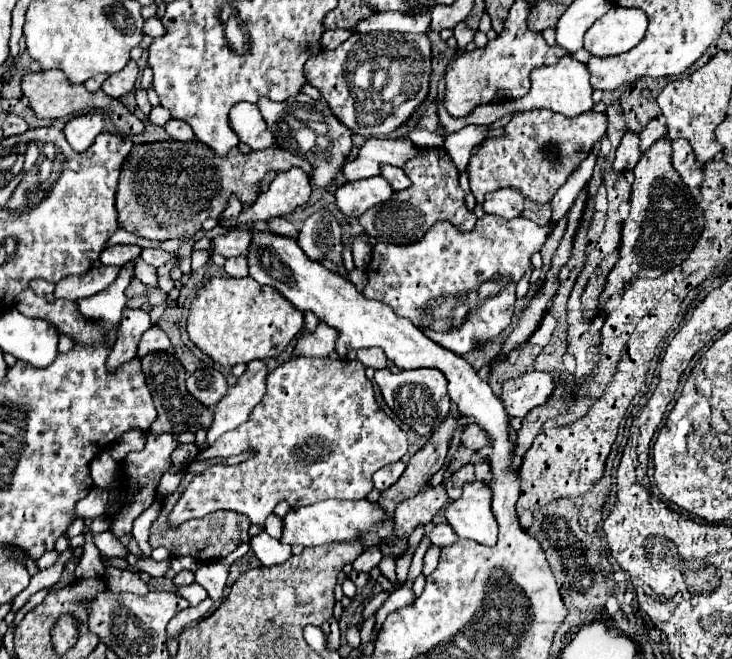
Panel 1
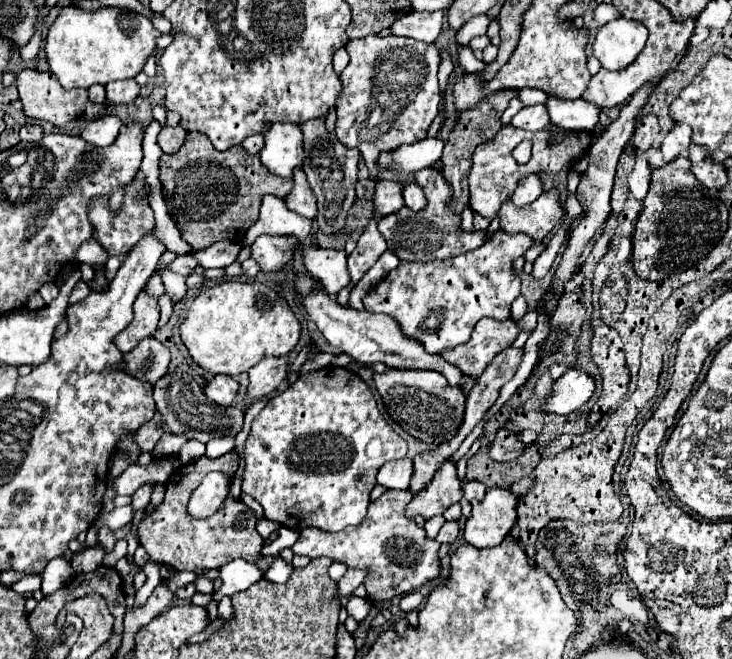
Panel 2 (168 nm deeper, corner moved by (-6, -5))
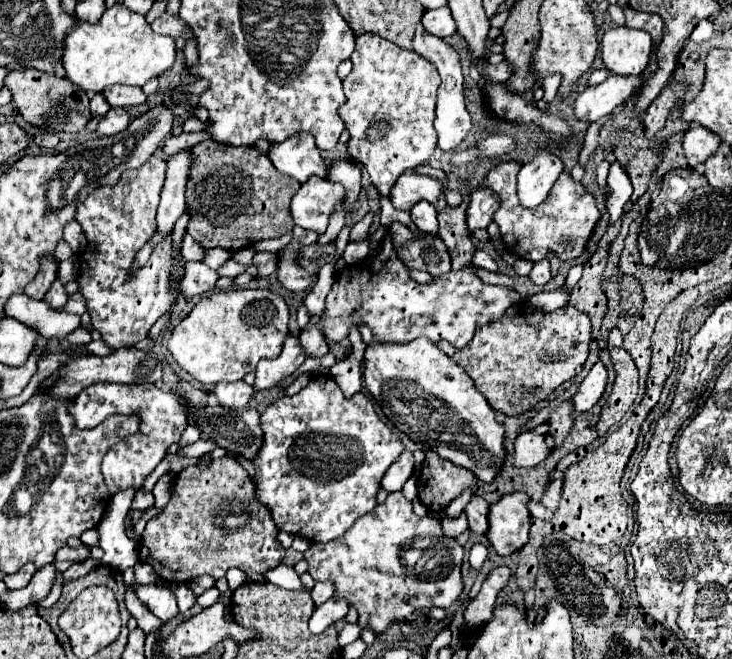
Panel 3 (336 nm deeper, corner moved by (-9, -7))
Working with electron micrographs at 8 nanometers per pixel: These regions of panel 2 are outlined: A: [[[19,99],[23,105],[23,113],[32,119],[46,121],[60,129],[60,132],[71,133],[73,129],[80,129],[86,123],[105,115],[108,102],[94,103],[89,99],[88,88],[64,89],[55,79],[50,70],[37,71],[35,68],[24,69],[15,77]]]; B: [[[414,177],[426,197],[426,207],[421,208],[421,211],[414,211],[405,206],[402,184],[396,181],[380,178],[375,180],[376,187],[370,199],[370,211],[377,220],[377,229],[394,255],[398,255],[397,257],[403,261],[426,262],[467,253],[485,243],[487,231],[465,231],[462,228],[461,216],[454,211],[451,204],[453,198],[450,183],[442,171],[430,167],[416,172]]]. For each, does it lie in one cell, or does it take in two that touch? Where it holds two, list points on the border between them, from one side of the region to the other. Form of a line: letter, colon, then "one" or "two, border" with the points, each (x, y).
A: one
B: two, border (404, 206), (389, 214), (385, 214), (377, 220)

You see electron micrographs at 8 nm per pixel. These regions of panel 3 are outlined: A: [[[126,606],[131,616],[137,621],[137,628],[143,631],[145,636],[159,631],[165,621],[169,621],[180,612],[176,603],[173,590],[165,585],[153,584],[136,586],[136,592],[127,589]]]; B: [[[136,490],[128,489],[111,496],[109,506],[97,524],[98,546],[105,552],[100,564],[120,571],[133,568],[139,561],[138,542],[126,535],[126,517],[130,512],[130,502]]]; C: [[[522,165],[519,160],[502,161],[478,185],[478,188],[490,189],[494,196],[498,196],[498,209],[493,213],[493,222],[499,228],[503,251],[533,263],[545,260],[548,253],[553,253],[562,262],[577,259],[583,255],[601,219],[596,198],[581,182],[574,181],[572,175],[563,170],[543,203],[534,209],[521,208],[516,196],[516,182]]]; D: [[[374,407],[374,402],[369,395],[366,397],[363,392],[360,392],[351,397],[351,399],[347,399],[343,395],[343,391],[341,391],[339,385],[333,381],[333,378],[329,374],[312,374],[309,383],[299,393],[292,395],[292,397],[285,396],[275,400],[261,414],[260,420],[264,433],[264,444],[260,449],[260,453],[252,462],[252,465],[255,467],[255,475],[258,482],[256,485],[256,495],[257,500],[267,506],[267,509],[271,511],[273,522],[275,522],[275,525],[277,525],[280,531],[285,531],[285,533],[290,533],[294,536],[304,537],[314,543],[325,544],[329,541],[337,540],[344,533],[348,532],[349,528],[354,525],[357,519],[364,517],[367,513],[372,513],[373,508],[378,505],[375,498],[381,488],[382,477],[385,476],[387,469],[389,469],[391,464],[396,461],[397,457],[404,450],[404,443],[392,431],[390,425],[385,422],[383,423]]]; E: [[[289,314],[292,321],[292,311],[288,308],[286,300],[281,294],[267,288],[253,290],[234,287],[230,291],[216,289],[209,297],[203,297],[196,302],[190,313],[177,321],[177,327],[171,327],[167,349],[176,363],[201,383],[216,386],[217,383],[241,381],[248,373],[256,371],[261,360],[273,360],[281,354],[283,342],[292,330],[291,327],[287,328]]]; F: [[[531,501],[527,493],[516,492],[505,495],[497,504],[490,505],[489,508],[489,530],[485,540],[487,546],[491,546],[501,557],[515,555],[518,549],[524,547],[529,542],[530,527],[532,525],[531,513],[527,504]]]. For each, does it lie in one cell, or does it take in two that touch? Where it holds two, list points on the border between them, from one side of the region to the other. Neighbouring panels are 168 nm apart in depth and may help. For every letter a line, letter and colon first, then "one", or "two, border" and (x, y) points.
A: two, border (136, 592), (136, 596), (156, 616), (164, 621)
B: one
C: one
D: one
E: one
F: one

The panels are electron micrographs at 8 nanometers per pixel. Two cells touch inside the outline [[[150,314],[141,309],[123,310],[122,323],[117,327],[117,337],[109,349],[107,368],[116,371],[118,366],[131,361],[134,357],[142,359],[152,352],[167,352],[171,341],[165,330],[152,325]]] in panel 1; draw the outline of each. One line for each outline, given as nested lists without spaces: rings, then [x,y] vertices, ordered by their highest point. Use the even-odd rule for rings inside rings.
[[[132,308],[123,310],[122,323],[117,327],[116,342],[109,349],[107,358],[109,371],[116,371],[118,366],[136,357],[142,334],[152,326],[150,319],[149,312],[144,310],[133,310]]]
[[[152,325],[150,329],[142,334],[140,343],[136,352],[136,357],[142,359],[143,356],[152,352],[167,352],[171,348],[171,341],[165,330],[159,326]]]

